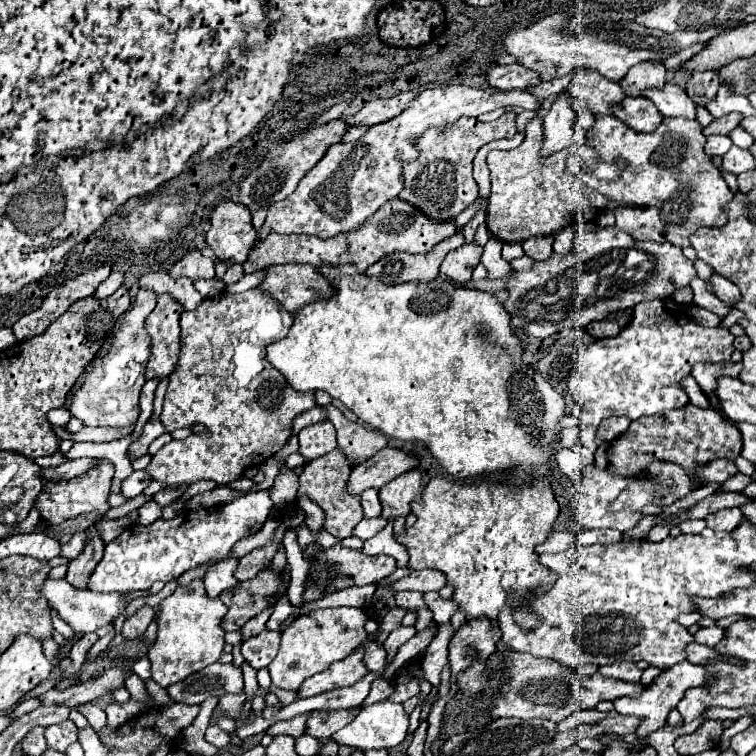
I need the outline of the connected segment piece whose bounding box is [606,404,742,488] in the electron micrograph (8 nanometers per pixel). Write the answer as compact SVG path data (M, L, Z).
M686 404L678 410L670 410L666 414L654 414L654 416L642 416L630 424L630 428L618 436L614 442L606 448L606 460L616 474L622 474L622 478L636 478L646 470L650 462L662 460L662 462L674 462L682 466L684 470L690 470L690 478L694 482L694 488L698 486L698 474L696 468L702 466L702 462L712 462L714 458L726 458L736 460L742 450L742 436L740 430L730 424L718 410L714 408L696 408L692 404Z

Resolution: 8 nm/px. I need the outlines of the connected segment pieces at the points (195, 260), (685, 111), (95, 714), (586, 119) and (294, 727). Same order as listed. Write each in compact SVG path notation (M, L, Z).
M194 250L194 252L188 252L180 262L176 262L174 268L170 270L170 274L174 278L186 276L190 280L196 280L196 278L210 280L210 278L214 278L214 262L212 262L212 258L206 258L198 250Z
M666 82L666 86L660 90L644 90L642 96L652 100L664 116L696 118L696 104L690 100L684 88L674 82Z
M92 702L80 704L80 706L78 706L78 712L88 720L88 724L90 724L96 732L100 732L100 730L102 730L102 724L106 724L106 714L104 714L104 710L102 710L100 706L92 704Z
M572 100L572 106L574 106L576 114L578 114L578 120L580 120L582 128L584 128L584 130L588 130L588 126L592 126L592 124L594 124L590 110L586 110L586 106L582 106L578 100Z
M306 714L304 716L296 716L292 720L284 720L284 722L276 722L274 726L270 726L266 730L266 734L270 736L278 736L278 734L288 734L288 736L302 736L304 728L306 728Z

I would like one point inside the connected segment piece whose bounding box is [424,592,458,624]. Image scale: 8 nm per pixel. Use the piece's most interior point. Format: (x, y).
(443, 609)

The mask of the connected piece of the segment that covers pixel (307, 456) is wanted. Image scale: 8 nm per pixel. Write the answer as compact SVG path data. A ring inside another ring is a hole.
M318 422L312 426L306 426L298 434L300 438L300 454L306 462L316 460L336 448L336 430L330 422Z

